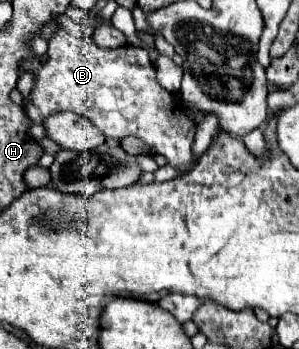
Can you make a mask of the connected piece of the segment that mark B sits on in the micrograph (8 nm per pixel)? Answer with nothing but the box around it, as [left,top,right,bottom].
[25,27,197,167]

